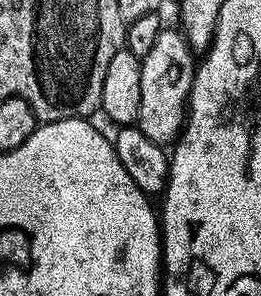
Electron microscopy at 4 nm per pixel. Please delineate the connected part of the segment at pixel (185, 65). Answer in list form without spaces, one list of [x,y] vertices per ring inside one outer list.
[[[162,27],[159,38],[155,38],[155,46],[151,46],[151,51],[141,57],[139,70],[139,114],[135,126],[143,130],[143,134],[147,134],[151,142],[172,146],[181,137],[185,128],[194,71],[195,53],[189,47],[180,27]]]

